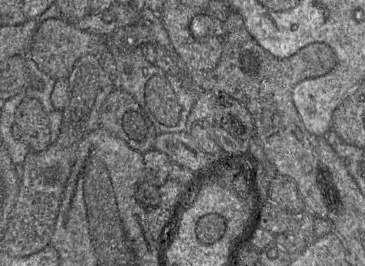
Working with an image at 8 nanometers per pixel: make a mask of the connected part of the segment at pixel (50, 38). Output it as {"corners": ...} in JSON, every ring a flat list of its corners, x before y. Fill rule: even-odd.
{"corners":[[52,18,39,24,28,54,45,74,58,80,68,79,75,63,81,57,100,54,104,50,109,50,105,37,82,31,63,18]]}

